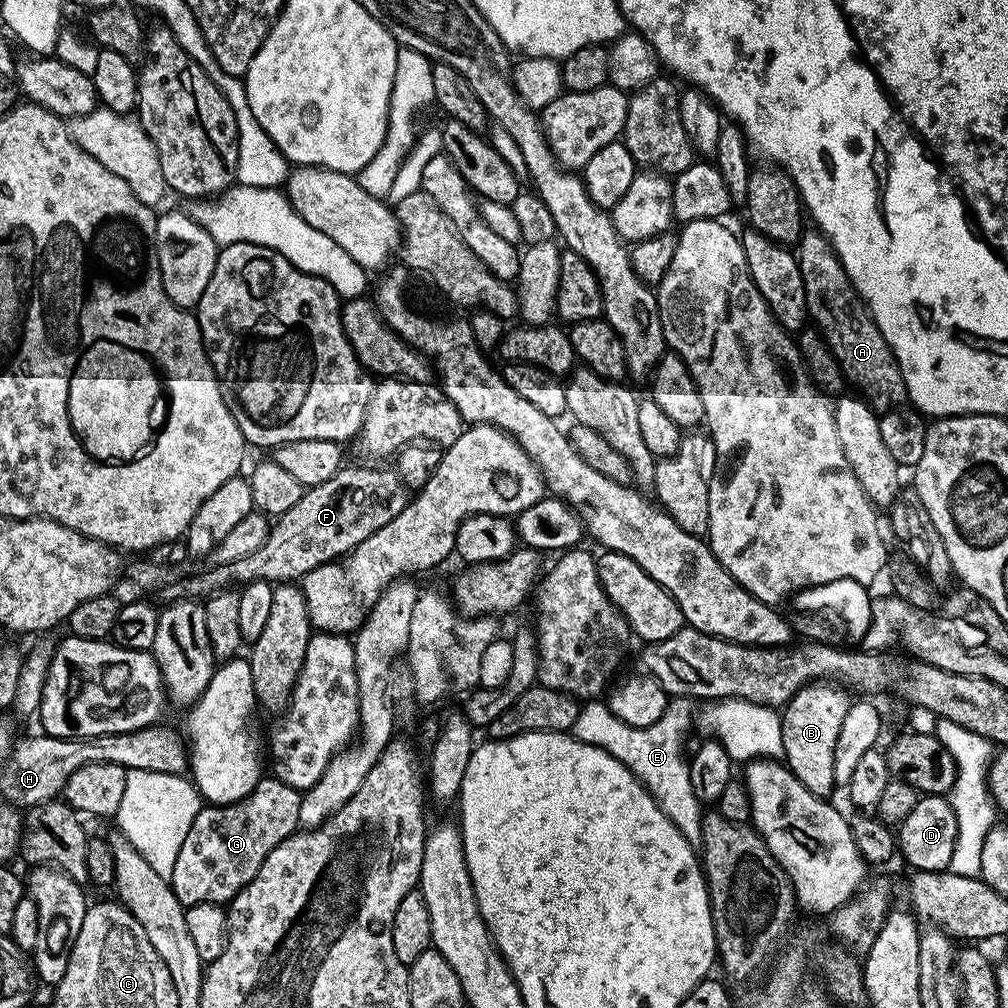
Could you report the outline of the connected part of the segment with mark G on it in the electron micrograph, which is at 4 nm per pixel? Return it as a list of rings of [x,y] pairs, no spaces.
[[[261,778],[258,786],[254,786],[254,790],[238,802],[201,807],[200,813],[194,818],[194,826],[190,826],[190,834],[186,834],[186,842],[182,842],[182,850],[178,850],[170,877],[172,892],[178,902],[189,908],[199,904],[224,906],[233,900],[256,877],[270,852],[301,827],[300,797],[297,789],[286,786],[281,780]]]

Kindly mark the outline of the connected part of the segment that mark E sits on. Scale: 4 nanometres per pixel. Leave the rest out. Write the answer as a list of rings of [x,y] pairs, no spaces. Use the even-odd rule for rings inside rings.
[[[677,696],[669,699],[658,722],[645,728],[635,728],[614,715],[607,703],[588,702],[581,707],[578,722],[574,722],[571,735],[618,758],[618,762],[629,768],[640,783],[652,793],[662,814],[666,814],[666,818],[670,818],[670,822],[678,826],[682,838],[686,838],[686,842],[690,842],[692,848],[699,849],[702,845],[702,826],[706,812],[698,794],[694,794],[694,786],[690,786],[686,752],[684,756],[684,739],[688,736],[688,727],[694,724],[692,707],[694,704],[689,697]]]

